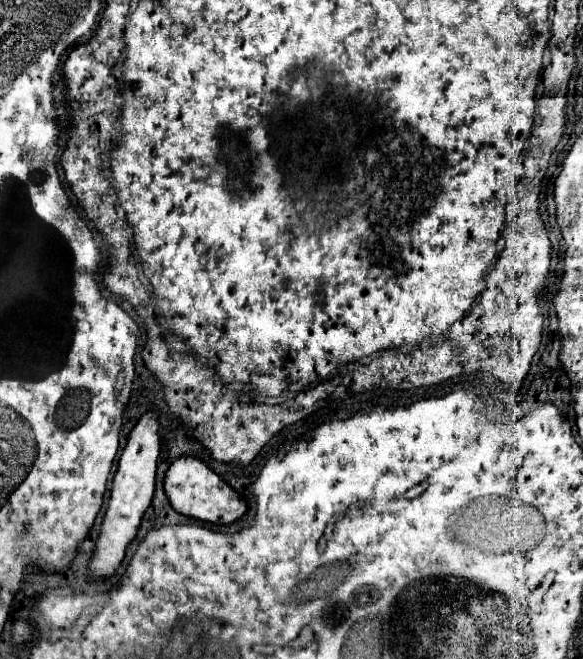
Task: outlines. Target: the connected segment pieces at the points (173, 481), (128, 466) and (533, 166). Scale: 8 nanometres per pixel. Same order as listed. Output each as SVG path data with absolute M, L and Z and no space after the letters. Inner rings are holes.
M181 455L171 463L165 475L165 493L177 513L209 523L227 525L247 511L247 503L217 473L213 473L199 457L193 455Z
M147 411L135 429L129 433L127 445L121 453L121 459L117 463L117 473L113 479L113 489L111 489L111 501L103 519L101 535L97 539L97 549L95 555L89 563L89 569L93 577L107 577L113 575L113 571L119 567L119 563L125 557L125 549L135 537L141 517L145 509L151 503L153 491L155 491L155 471L157 471L157 459L161 451L161 435L159 435L159 417L153 411Z
M565 93L543 97L537 100L537 114L541 117L541 123L534 127L531 143L528 144L527 153L524 156L523 166L525 178L536 178L536 173L541 171L543 177L547 172L550 157L562 135L565 133Z

